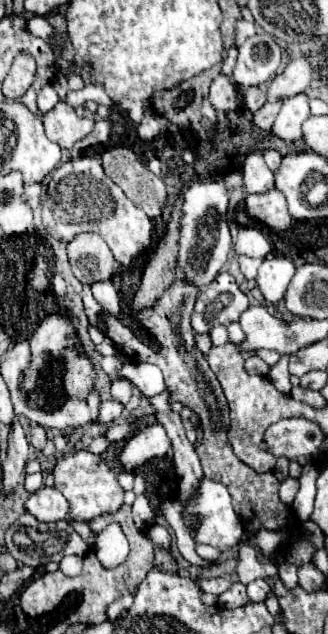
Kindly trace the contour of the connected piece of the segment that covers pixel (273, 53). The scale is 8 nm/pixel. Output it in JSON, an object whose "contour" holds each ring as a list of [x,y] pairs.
{"contour":[[[258,33],[248,37],[238,49],[238,61],[232,73],[234,83],[242,87],[262,85],[264,81],[272,79],[278,65],[280,65],[280,45],[268,33]]]}

